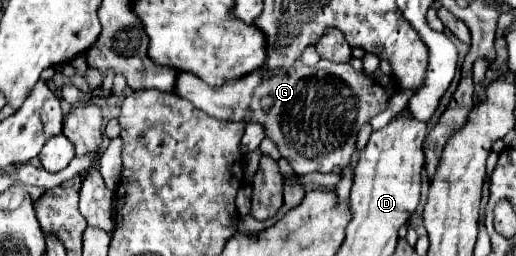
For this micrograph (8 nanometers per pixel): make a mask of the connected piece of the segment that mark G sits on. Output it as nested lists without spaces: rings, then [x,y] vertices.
[[[319,60],[315,66],[305,66],[303,62],[295,62],[289,68],[261,68],[241,80],[231,80],[225,88],[211,88],[201,78],[179,72],[175,94],[193,102],[199,110],[207,112],[219,120],[235,120],[235,122],[257,122],[265,128],[265,136],[271,138],[281,156],[291,164],[291,168],[303,176],[311,172],[331,172],[335,166],[345,168],[355,150],[355,140],[359,128],[387,108],[391,96],[397,92],[397,84],[391,76],[381,74],[379,70],[373,74],[355,72],[349,62],[333,64],[331,60]]]

